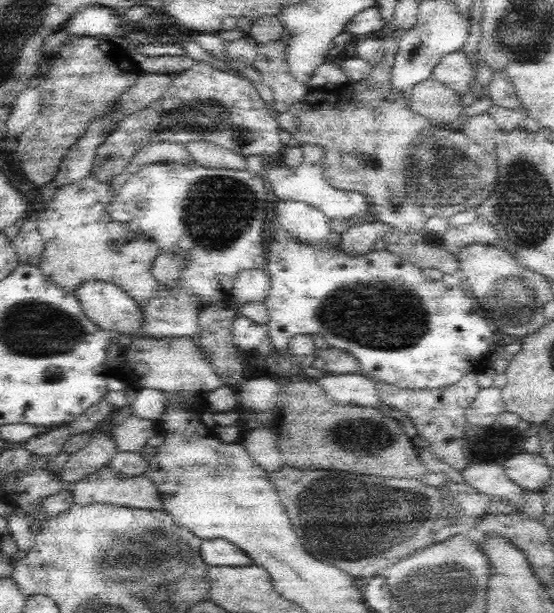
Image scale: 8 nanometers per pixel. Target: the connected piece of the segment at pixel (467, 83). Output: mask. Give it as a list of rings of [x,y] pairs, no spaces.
[[[460,51],[443,57],[432,71],[432,79],[447,85],[460,97],[473,89],[476,70],[470,58]]]

